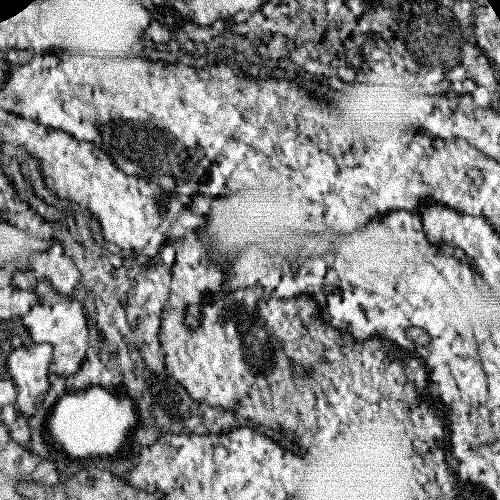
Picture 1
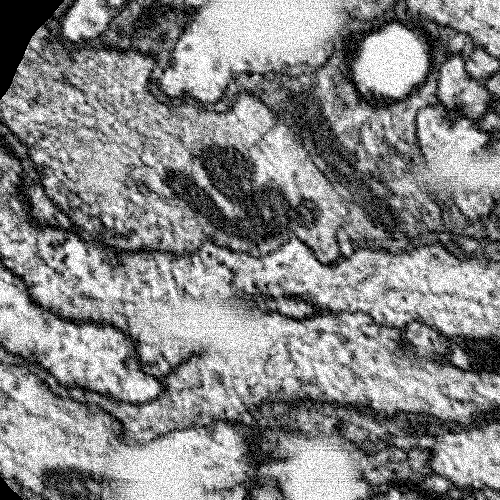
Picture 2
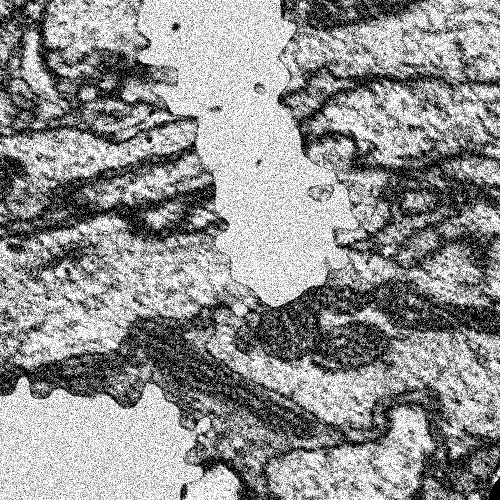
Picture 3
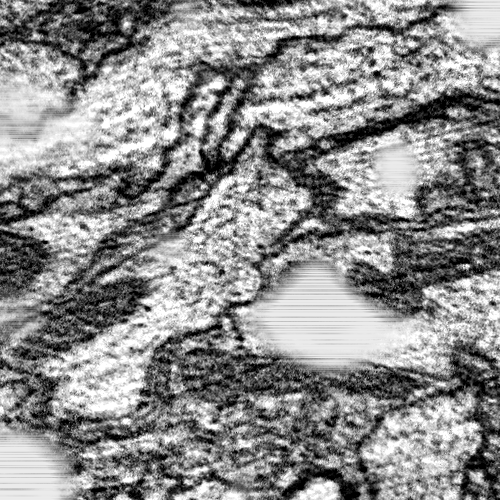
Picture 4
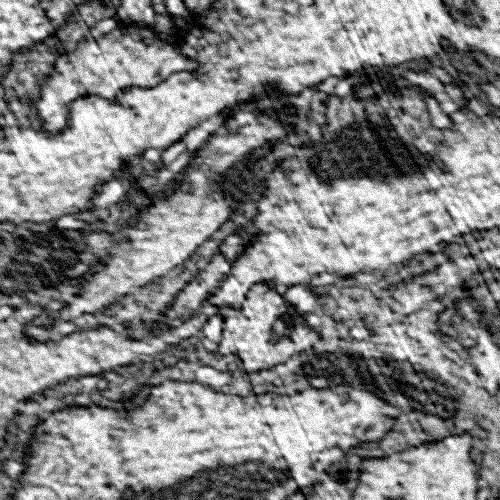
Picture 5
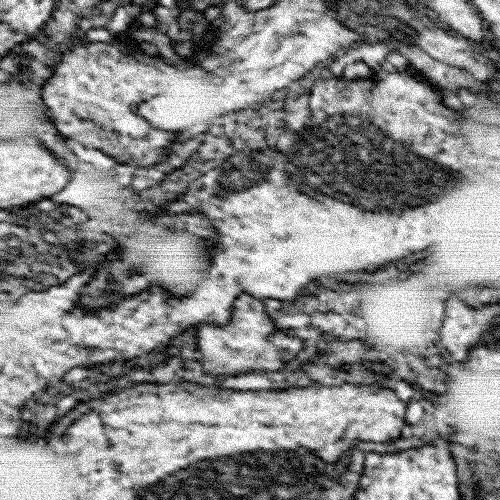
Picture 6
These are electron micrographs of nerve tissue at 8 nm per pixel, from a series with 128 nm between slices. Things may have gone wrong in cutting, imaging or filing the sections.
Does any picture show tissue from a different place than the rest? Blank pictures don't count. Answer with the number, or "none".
none

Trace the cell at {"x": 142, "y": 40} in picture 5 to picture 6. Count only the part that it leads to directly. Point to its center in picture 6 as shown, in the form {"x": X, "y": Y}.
{"x": 90, "y": 100}

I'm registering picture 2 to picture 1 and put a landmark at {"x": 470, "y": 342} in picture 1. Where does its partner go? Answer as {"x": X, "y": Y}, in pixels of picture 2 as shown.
{"x": 46, "y": 263}

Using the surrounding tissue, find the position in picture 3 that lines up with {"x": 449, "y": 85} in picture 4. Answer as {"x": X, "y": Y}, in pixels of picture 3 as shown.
{"x": 492, "y": 160}

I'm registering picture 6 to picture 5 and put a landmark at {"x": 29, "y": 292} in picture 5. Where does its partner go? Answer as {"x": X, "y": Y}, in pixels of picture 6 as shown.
{"x": 20, "y": 296}

